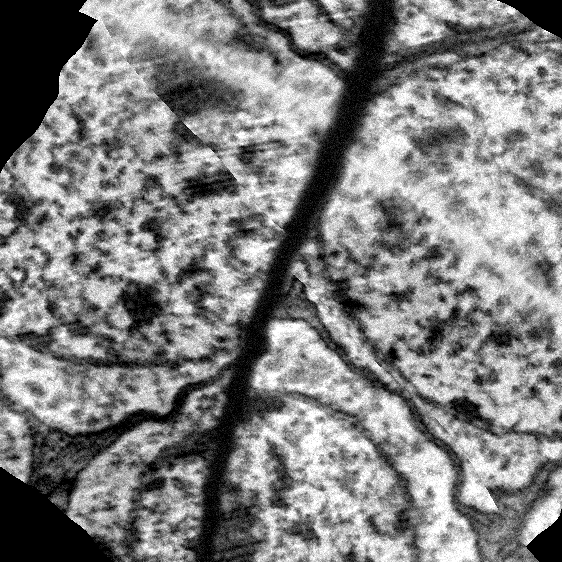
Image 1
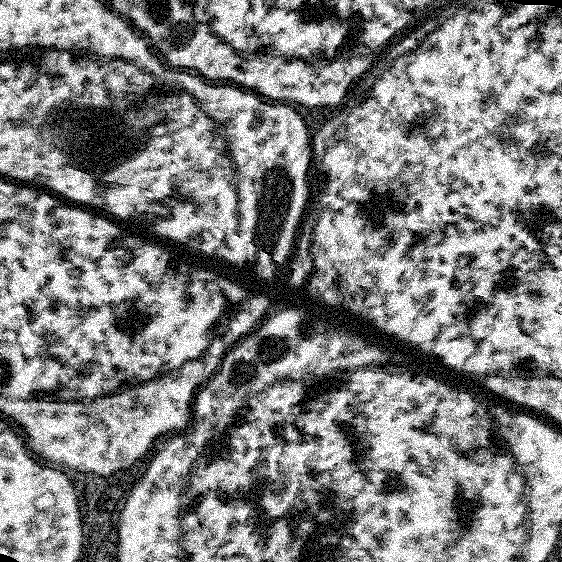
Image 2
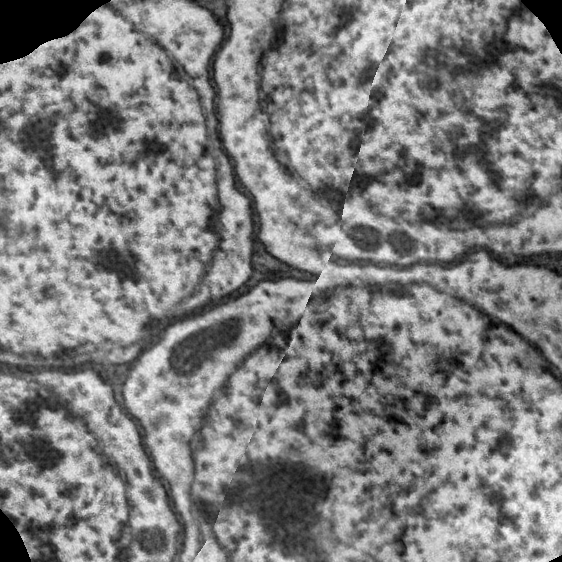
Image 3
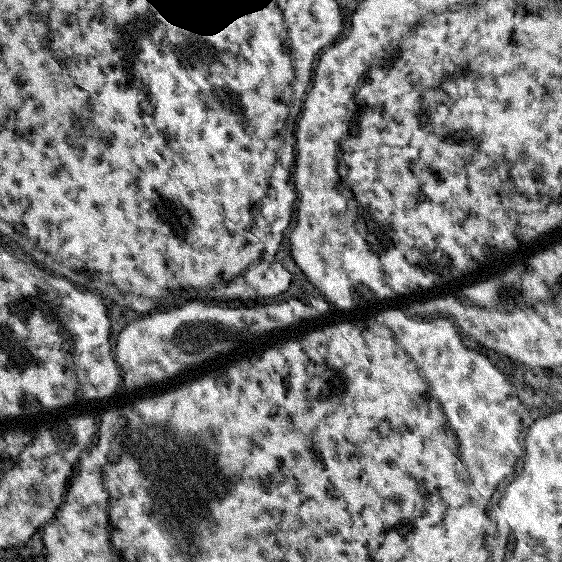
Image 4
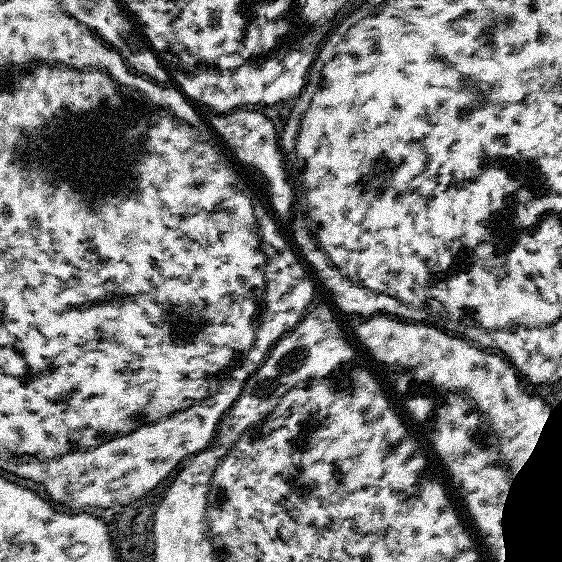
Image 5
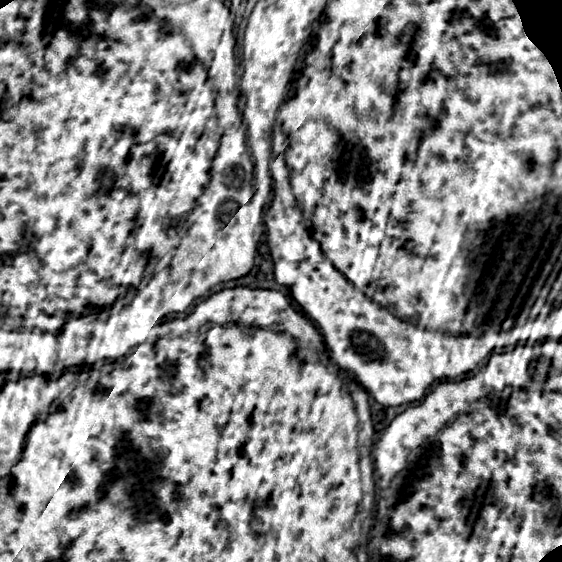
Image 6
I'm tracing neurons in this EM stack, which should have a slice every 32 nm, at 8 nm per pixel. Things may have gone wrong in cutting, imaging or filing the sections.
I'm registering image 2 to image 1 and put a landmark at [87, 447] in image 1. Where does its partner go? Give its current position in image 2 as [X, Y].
[123, 482]

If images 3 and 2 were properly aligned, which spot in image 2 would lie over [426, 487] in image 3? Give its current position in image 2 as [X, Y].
[37, 229]

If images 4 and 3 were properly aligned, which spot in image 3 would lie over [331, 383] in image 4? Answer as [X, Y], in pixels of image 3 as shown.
[378, 350]

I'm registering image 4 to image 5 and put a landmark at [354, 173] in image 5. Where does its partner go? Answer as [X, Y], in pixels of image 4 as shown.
[170, 239]

